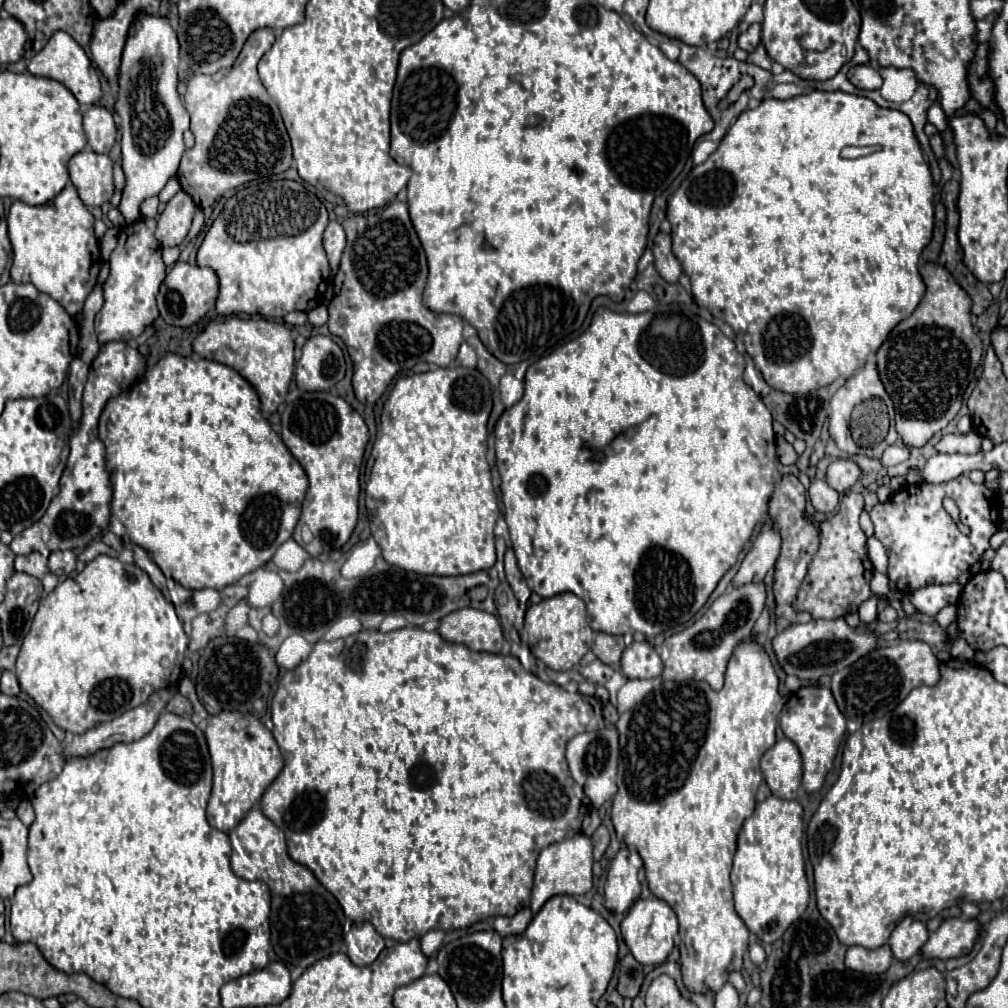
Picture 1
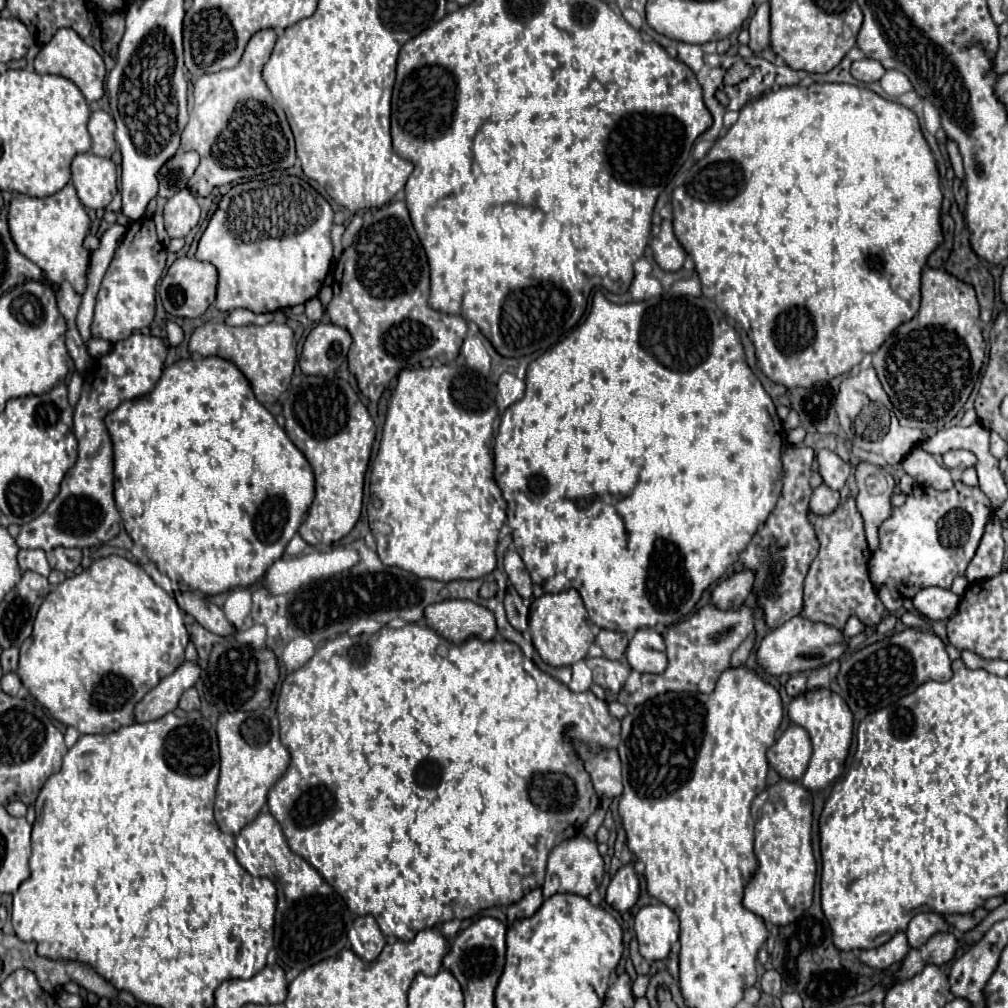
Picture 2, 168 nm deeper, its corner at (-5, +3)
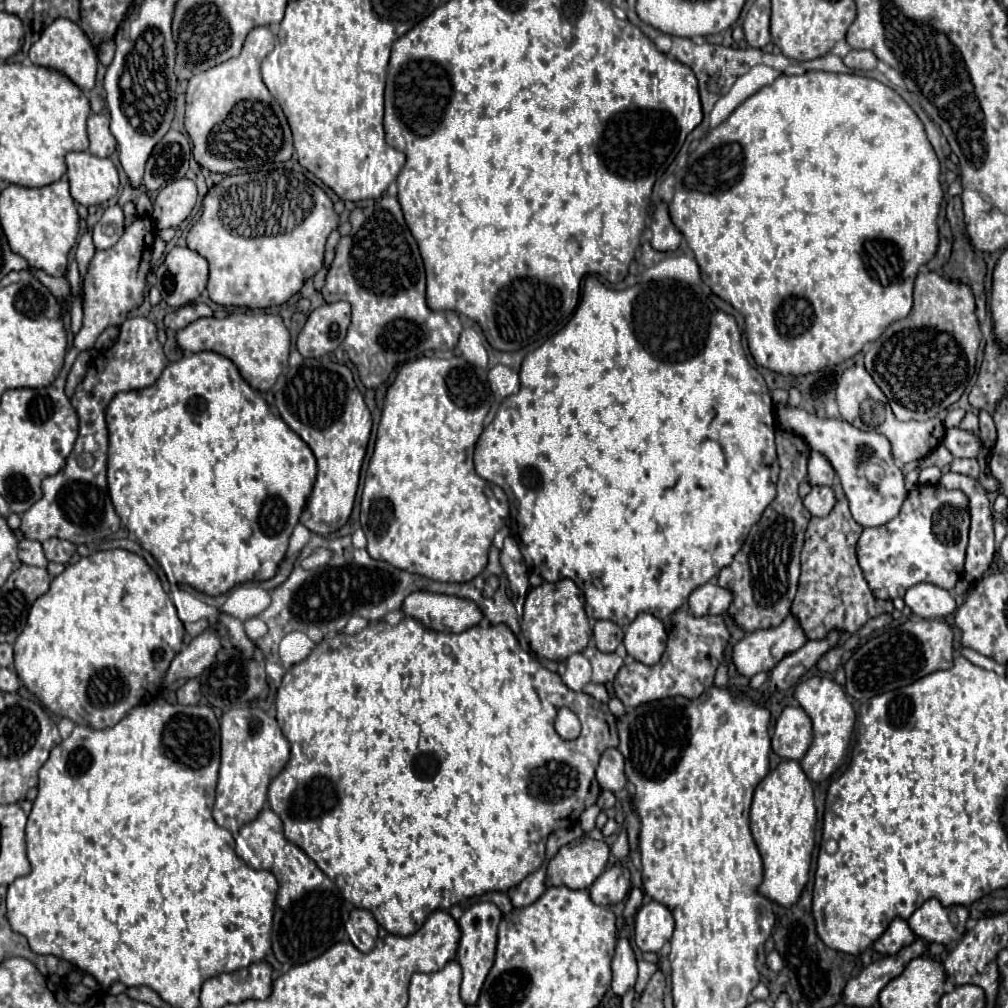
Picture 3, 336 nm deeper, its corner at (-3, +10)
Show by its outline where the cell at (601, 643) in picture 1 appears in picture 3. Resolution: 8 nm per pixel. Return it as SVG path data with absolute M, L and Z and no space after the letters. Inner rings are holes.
M596 621L594 625L594 641L596 641L596 647L604 653L612 653L616 651L616 647L622 643L624 639L624 633L622 629L612 623L612 621Z

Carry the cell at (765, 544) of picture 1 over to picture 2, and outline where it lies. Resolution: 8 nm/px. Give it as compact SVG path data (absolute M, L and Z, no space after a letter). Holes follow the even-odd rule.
M750 568L734 572L732 576L728 576L716 586L716 590L712 592L712 602L722 610L740 606L746 600L746 596L752 592L754 580L756 576L754 570Z

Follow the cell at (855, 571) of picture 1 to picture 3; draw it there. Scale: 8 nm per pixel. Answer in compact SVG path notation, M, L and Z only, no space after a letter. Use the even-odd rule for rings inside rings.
M842 497L826 517L812 517L806 529L802 549L802 575L792 615L798 619L808 639L824 639L830 631L854 635L868 619L883 613L891 614L892 601L876 599L868 589L862 569L856 561L856 543L862 533L848 509L848 499Z

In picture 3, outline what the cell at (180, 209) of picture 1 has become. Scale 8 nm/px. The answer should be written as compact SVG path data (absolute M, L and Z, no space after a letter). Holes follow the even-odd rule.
M182 177L168 183L156 197L152 209L152 221L156 229L178 227L192 211L196 203L196 183Z

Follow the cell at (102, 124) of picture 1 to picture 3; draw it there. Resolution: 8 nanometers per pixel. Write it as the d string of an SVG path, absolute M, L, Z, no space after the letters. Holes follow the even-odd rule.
M90 115L88 119L88 137L90 137L90 153L96 157L110 157L116 151L116 139L110 133L108 115Z

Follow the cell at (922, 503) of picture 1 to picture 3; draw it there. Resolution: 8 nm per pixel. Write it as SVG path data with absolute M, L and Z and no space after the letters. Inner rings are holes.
M918 485L916 489L912 489L896 519L880 527L864 529L858 539L858 563L864 571L864 579L868 581L868 587L874 593L874 597L894 601L896 597L902 597L906 589L918 583L932 583L936 587L952 591L964 571L968 529L970 529L968 499L962 491L948 491L940 485Z

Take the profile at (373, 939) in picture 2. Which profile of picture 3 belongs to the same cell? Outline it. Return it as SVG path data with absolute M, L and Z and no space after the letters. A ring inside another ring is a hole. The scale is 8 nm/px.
M354 909L344 925L351 943L363 953L374 948L378 937L378 923L366 909Z

